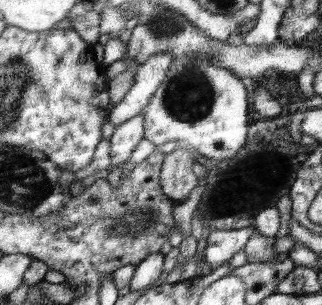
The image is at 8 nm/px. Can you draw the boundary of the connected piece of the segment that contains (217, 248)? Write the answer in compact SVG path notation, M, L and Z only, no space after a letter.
M245 227L239 230L211 230L207 237L204 260L212 269L227 264L233 254L244 250L248 240L256 232L256 227Z

